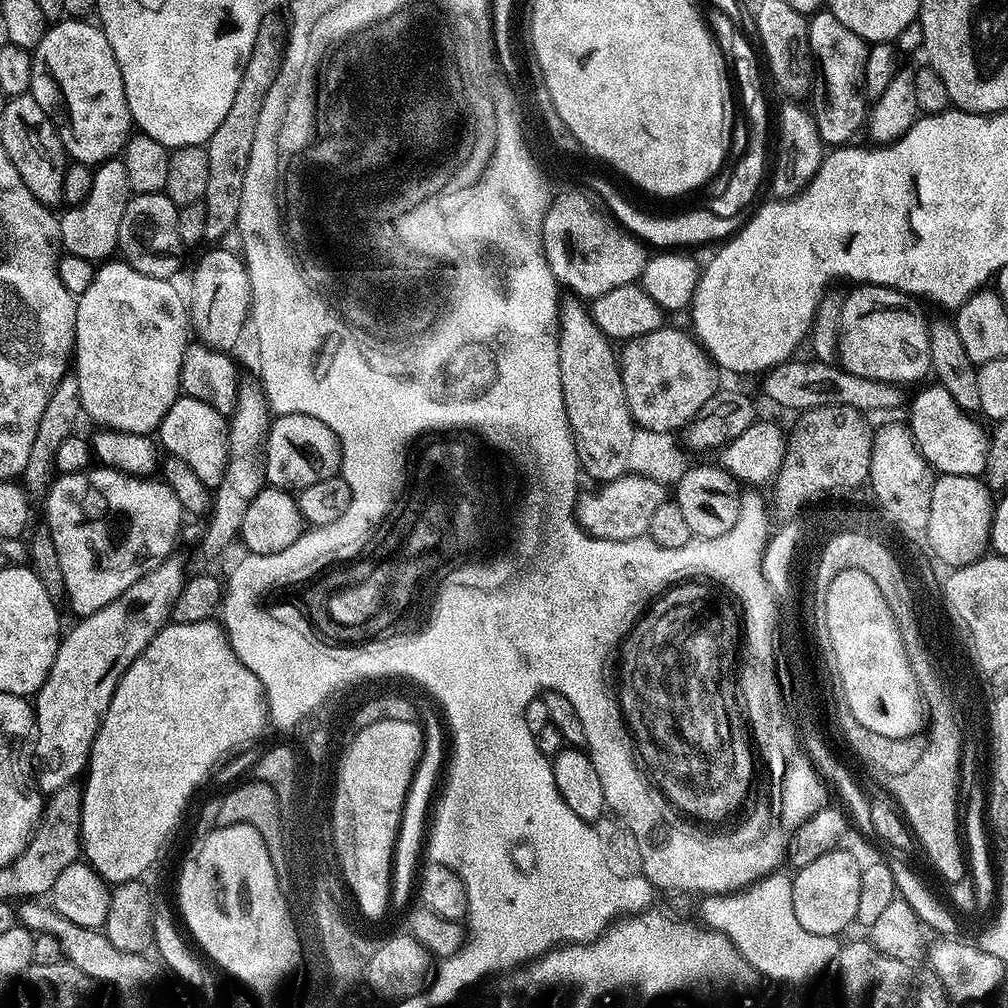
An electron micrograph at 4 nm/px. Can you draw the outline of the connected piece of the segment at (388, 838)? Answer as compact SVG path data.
M415 719L407 720L376 720L372 724L363 725L356 737L347 741L342 758L342 790L344 791L344 804L352 811L352 824L350 820L350 892L356 895L356 904L360 912L368 920L376 920L384 911L390 908L390 897L392 895L392 870L393 856L395 854L396 839L399 836L400 823L402 822L404 800L407 798L408 788L411 786L412 776L415 774L425 744L425 729L414 722Z

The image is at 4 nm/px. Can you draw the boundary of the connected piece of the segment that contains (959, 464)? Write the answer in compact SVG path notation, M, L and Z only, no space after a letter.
M933 386L924 388L912 400L912 420L910 419L912 437L916 440L918 450L924 456L928 467L945 476L979 476L983 477L988 453L989 433L980 429L980 424L969 413L963 412L954 402L954 398L945 388Z

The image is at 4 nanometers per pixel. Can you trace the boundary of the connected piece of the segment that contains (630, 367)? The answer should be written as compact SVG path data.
M665 326L650 334L642 334L638 338L627 341L619 349L622 390L626 390L626 402L637 429L675 433L683 429L685 424L689 424L700 413L702 406L706 406L706 402L710 402L710 398L714 398L714 394L721 391L721 369L716 367L716 363L705 352L704 345L696 339L695 335L685 332Z

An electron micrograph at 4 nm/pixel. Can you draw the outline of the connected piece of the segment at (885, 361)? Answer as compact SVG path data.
M861 284L853 289L852 293L845 295L841 310L836 348L839 367L845 368L850 374L858 374L858 378L870 378L897 386L912 384L924 375L927 377L932 367L928 342L929 323L924 320L923 310L916 305L919 303L906 292L883 288L877 284Z

